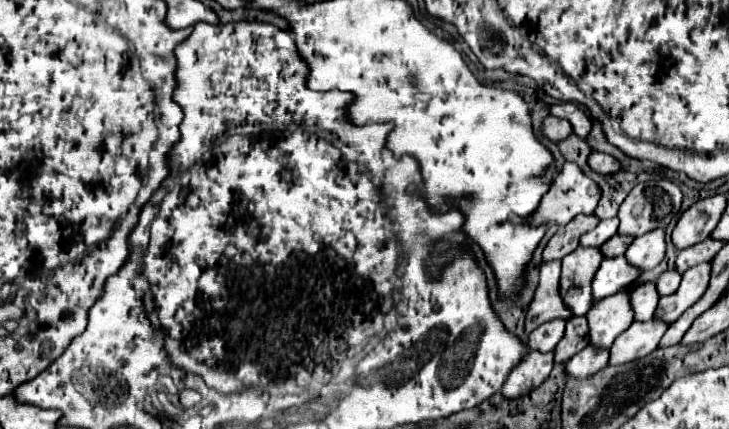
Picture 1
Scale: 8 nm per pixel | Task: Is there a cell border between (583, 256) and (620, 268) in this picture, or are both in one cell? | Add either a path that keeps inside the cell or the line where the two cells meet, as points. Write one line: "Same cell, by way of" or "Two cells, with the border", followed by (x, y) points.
Two cells, with the border (593, 302), (591, 282), (593, 281), (594, 275), (598, 272), (599, 266), (602, 264), (602, 261), (605, 258)

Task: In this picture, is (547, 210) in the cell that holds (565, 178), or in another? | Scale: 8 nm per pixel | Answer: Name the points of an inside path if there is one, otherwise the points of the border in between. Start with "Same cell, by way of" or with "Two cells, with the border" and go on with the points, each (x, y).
Same cell, by way of (550, 203)

